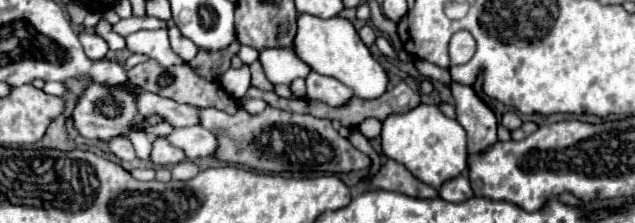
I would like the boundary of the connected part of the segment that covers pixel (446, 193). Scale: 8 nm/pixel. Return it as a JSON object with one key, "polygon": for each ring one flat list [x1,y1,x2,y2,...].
{"polygon":[[467,175,447,179,447,183,443,183,443,187,437,189,437,193,441,199,451,201,451,203,461,203,461,201,467,201,469,197,473,197,473,191,469,191]]}

